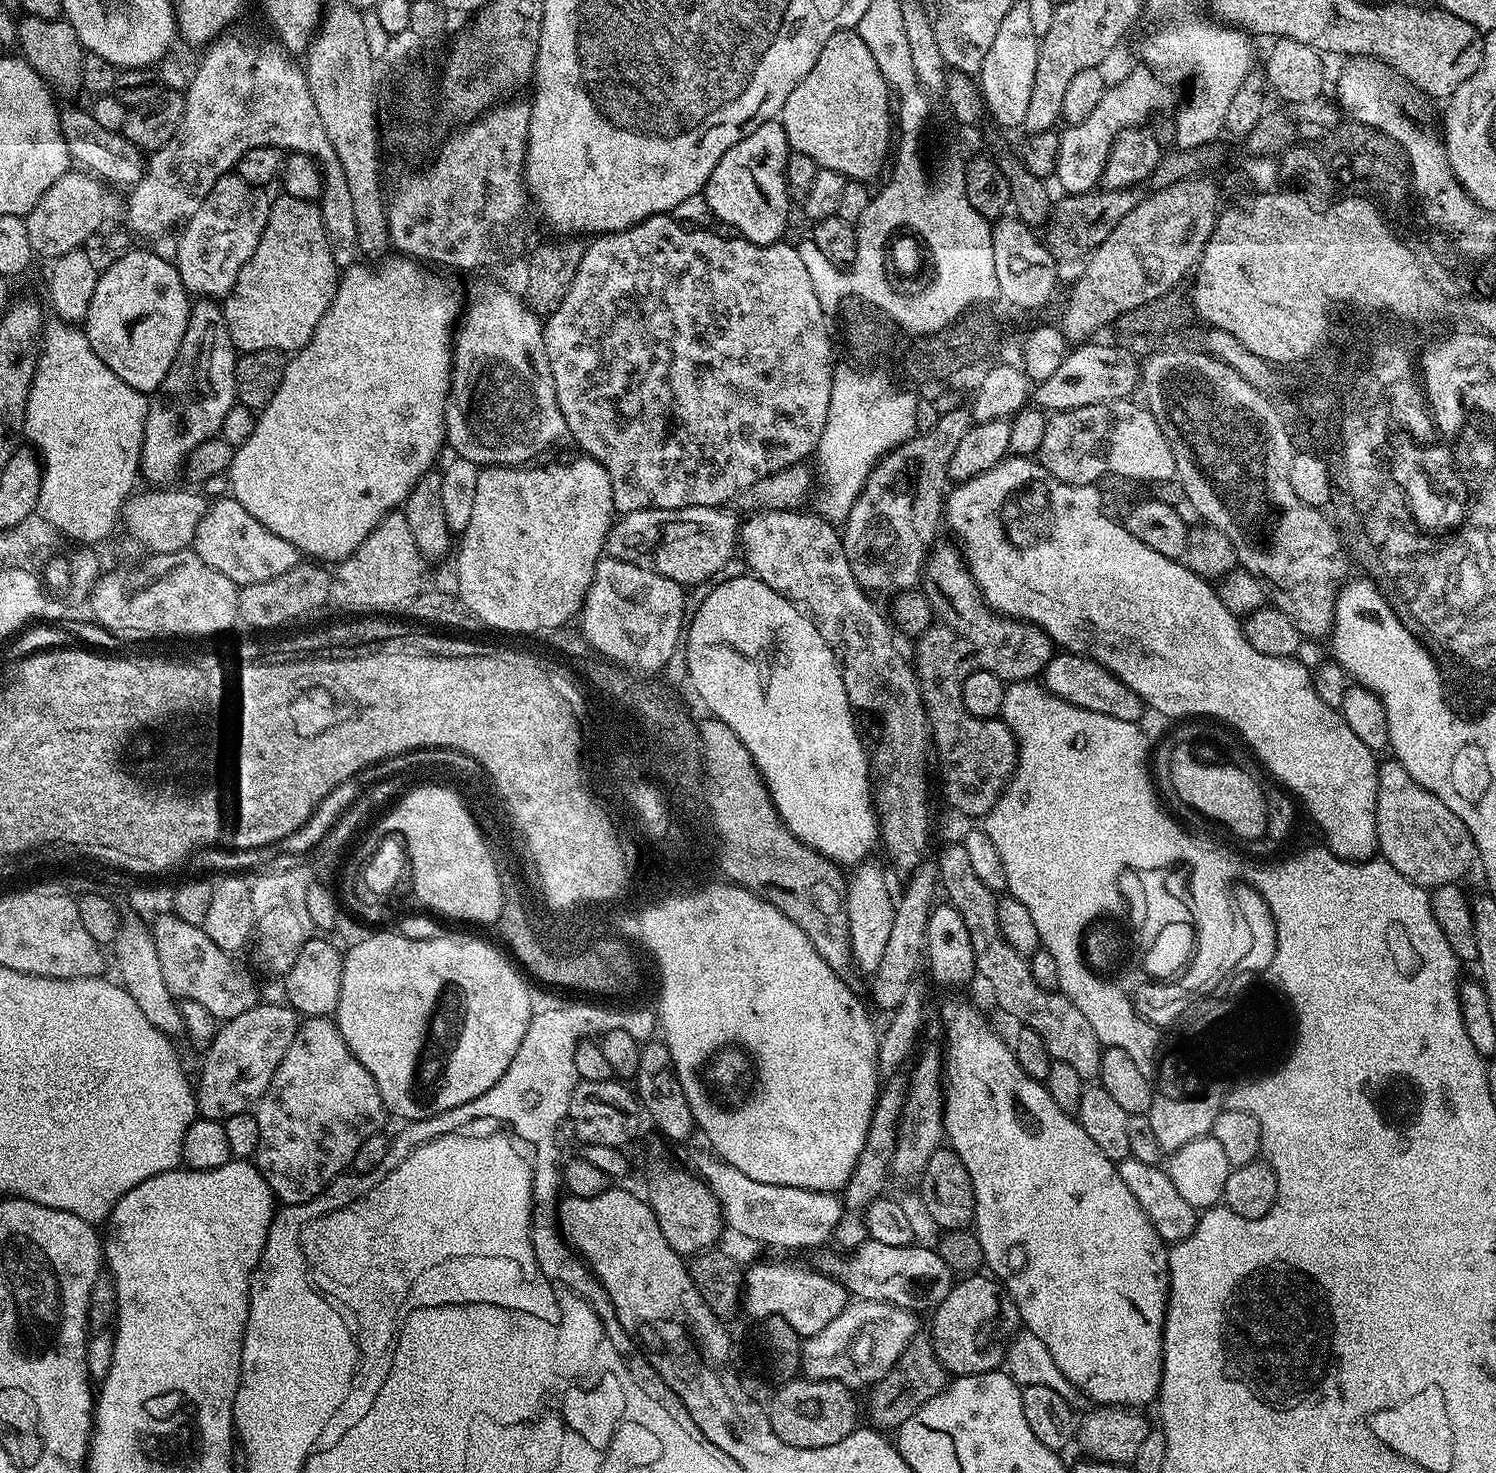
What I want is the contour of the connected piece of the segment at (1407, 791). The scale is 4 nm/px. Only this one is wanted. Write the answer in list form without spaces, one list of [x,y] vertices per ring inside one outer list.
[[[1394,758],[1383,761],[1378,770],[1376,829],[1379,855],[1388,860],[1398,874],[1425,890],[1463,881],[1463,876],[1478,860],[1476,844],[1462,818],[1458,818],[1442,798],[1418,786],[1418,782],[1406,774],[1406,766]]]

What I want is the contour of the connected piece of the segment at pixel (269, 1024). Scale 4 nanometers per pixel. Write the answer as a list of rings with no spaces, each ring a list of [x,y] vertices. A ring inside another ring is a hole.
[[[287,1003],[255,1004],[246,1014],[221,1023],[215,1036],[207,1045],[204,1069],[200,1072],[200,1084],[195,1089],[196,1107],[206,1120],[225,1121],[234,1114],[255,1109],[266,1094],[278,1066],[298,1034],[301,1017]]]

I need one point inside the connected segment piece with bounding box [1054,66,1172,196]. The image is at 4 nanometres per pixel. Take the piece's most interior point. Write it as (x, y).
(1140, 95)

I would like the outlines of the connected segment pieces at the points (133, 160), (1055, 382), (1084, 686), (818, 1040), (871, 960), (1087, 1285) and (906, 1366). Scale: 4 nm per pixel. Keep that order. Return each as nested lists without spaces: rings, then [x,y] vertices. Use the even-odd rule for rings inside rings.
[[[60,108],[60,129],[73,161],[83,171],[99,178],[105,185],[121,184],[124,190],[142,178],[146,171],[146,156],[138,146],[124,137],[123,132],[111,132],[94,122],[91,111],[80,108]]]
[[[1080,342],[1066,354],[1062,366],[1050,374],[1050,378],[1039,381],[1034,388],[1034,400],[1041,409],[1049,413],[1074,410],[1078,406],[1094,406],[1098,402],[1110,402],[1131,397],[1132,391],[1141,383],[1141,365],[1136,362],[1124,348],[1115,348],[1112,344],[1096,344],[1097,342]]]
[[[1061,651],[1053,655],[1043,670],[1042,683],[1048,691],[1074,706],[1094,710],[1110,718],[1122,718],[1122,722],[1135,724],[1143,721],[1146,713],[1146,705],[1140,696],[1134,694],[1134,690],[1125,686],[1113,672],[1108,672],[1097,660],[1077,656],[1074,652]]]
[[[708,888],[708,892],[696,892],[696,896],[680,896],[680,900],[668,900],[667,903],[660,904],[660,908],[651,908],[648,916],[649,921],[645,931],[650,947],[656,948],[658,962],[664,964],[663,1029],[665,1034],[662,1040],[670,1050],[670,1058],[676,1067],[678,1082],[682,1082],[682,1094],[686,1094],[686,1102],[690,1102],[690,1110],[696,1119],[696,1127],[701,1133],[704,1131],[705,1138],[712,1143],[711,1151],[730,1166],[734,1166],[734,1170],[742,1170],[742,1174],[746,1174],[746,1178],[754,1178],[754,1182],[766,1182],[774,1186],[794,1186],[815,1192],[839,1193],[846,1186],[850,1174],[854,1174],[854,1162],[858,1162],[858,1154],[862,1154],[862,1150],[866,1146],[866,1134],[870,1130],[870,1118],[876,1105],[876,1097],[880,1095],[882,1087],[882,1077],[878,1066],[878,1028],[872,1025],[872,1020],[868,1017],[863,1002],[848,989],[849,981],[845,977],[839,976],[834,970],[830,970],[830,966],[826,966],[826,962],[818,954],[818,950],[814,950],[810,938],[806,938],[806,934],[793,920],[780,915],[780,912],[775,912],[772,908],[768,908],[768,904],[760,904],[760,900],[752,900],[752,896],[748,896],[748,892],[736,892],[736,888]]]
[[[865,862],[855,869],[856,874],[851,876],[846,884],[846,912],[848,914],[848,933],[850,934],[850,946],[852,947],[852,962],[857,969],[860,968],[868,974],[874,974],[881,965],[882,958],[885,957],[886,946],[889,945],[890,930],[893,929],[894,916],[897,901],[894,894],[888,889],[888,880],[884,877],[884,872],[873,862]]]
[[[948,1004],[944,1008],[948,1019],[948,1056],[946,1052],[946,1087],[944,1090],[944,1134],[953,1152],[962,1158],[962,1166],[970,1174],[970,1182],[976,1195],[976,1219],[974,1231],[982,1246],[987,1271],[999,1279],[1005,1292],[1016,1303],[1020,1311],[1023,1327],[1042,1340],[1059,1370],[1070,1380],[1076,1390],[1085,1392],[1100,1406],[1143,1409],[1157,1399],[1160,1394],[1162,1370],[1164,1369],[1164,1320],[1168,1317],[1168,1277],[1169,1245],[1154,1230],[1150,1218],[1138,1206],[1138,1198],[1130,1194],[1126,1182],[1122,1182],[1117,1161],[1106,1158],[1102,1150],[1082,1130],[1075,1115],[1063,1112],[1050,1098],[1047,1087],[1041,1081],[1030,1078],[1022,1066],[1018,1066],[1011,1043],[1008,1044],[988,1025],[988,1020],[976,1008],[968,1004]]]
[[[918,1334],[902,1350],[898,1362],[882,1379],[871,1385],[868,1396],[868,1416],[871,1427],[877,1430],[898,1430],[914,1410],[918,1410],[930,1398],[934,1398],[949,1383],[949,1373],[945,1372],[942,1362],[938,1362],[938,1354],[934,1354],[934,1346],[927,1335]]]

